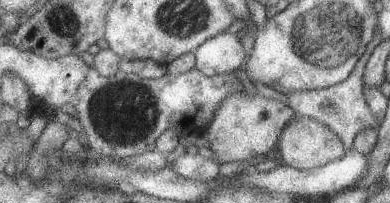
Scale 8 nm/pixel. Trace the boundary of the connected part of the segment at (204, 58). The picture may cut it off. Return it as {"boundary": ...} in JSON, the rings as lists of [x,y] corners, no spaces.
{"boundary":[[[228,30],[208,39],[195,50],[194,54],[196,56],[194,68],[210,77],[241,70],[248,58],[242,38],[235,30]]]}

